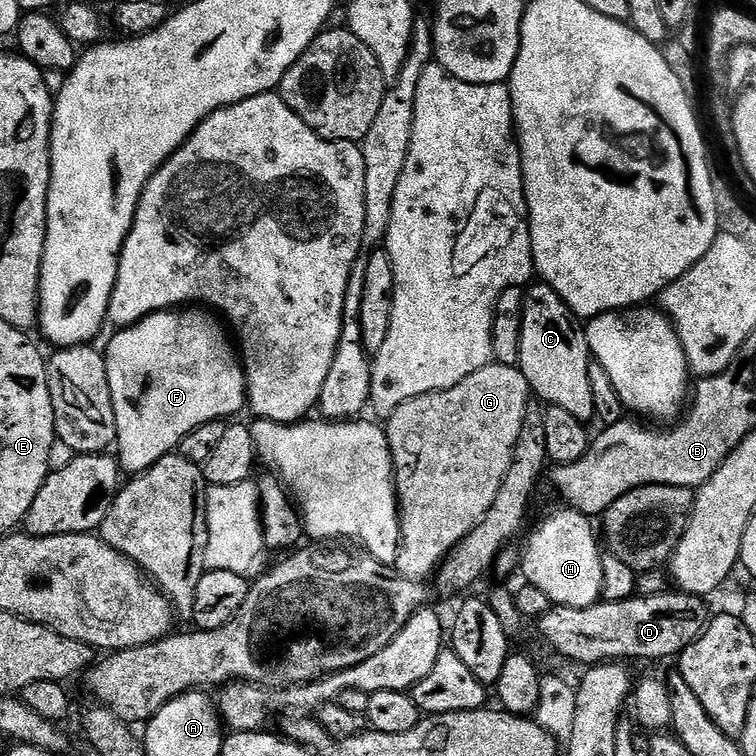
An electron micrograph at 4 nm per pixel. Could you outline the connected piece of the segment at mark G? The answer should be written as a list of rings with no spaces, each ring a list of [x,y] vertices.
[[[490,363],[482,366],[482,370],[474,370],[470,378],[462,378],[458,386],[450,386],[446,390],[438,390],[430,394],[422,394],[418,398],[410,398],[394,410],[392,416],[387,417],[386,431],[388,434],[388,445],[392,451],[392,475],[396,477],[396,502],[400,505],[400,549],[396,555],[395,569],[404,576],[409,576],[411,580],[421,582],[427,581],[427,576],[431,572],[435,573],[440,565],[444,563],[445,558],[451,554],[452,549],[462,542],[478,526],[478,522],[484,520],[486,510],[494,506],[494,498],[502,486],[502,478],[506,478],[506,470],[510,470],[512,461],[512,451],[518,442],[518,434],[522,434],[522,422],[530,410],[530,397],[532,396],[532,387],[528,384],[526,374],[522,374],[519,366],[514,364]]]

